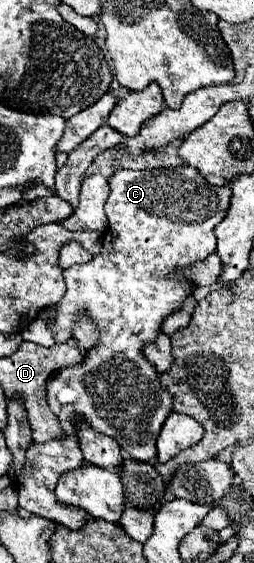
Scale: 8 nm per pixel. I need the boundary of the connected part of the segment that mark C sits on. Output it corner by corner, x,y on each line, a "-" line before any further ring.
176,166
176,168
158,168
158,170
116,170
116,174
110,178
110,196
106,202
106,216
112,224
108,232
104,234
104,250
94,256
90,262
82,266
70,266
63,270
66,284
64,298
53,306
51,323
52,331
56,335
59,330
74,332
74,322
80,312
86,312
90,320
98,326
98,346
90,350
90,354
84,354
82,362
78,366
66,366
64,370
54,372
48,378
46,392
48,392
48,406
58,416
64,436
56,438
46,444
30,444
26,451
26,464
22,478
18,480
18,494
20,494
20,506
42,516
48,520
56,520
70,530
78,530
86,522
86,514
82,514
82,508
70,508
66,504
60,504
54,498
54,488
62,472
82,466
84,458
78,446
78,436
72,426
72,418
76,414
84,416
98,432
116,438
116,442
124,448
126,456
150,462
156,458
156,438
158,432
166,420
166,416
172,410
172,398
166,394
166,390
160,386
156,368
144,360
142,348
146,342
152,342
158,332
162,320
178,310
182,300
192,292
192,284
178,282
172,276
168,278
168,270
172,272
178,266
192,264
196,260
204,260
208,254
216,248
216,236
214,226
226,216
226,210
230,206
232,196
232,184
224,186
212,186
208,184
194,168
190,166

